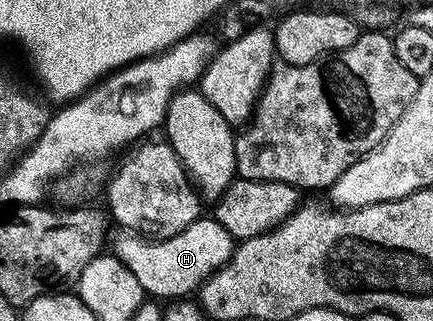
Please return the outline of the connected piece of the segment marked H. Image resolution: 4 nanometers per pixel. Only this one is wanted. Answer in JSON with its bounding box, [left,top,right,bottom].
[114,218,234,298]

